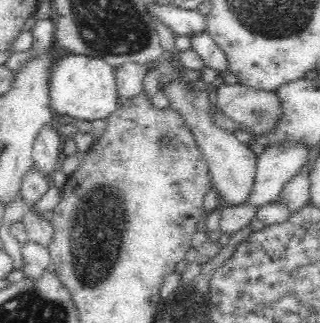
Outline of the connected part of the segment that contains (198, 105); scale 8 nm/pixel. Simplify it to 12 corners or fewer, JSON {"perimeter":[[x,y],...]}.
{"perimeter":[[172,81],[158,92],[206,158],[214,191],[246,202],[257,159],[214,124],[212,89]]}

